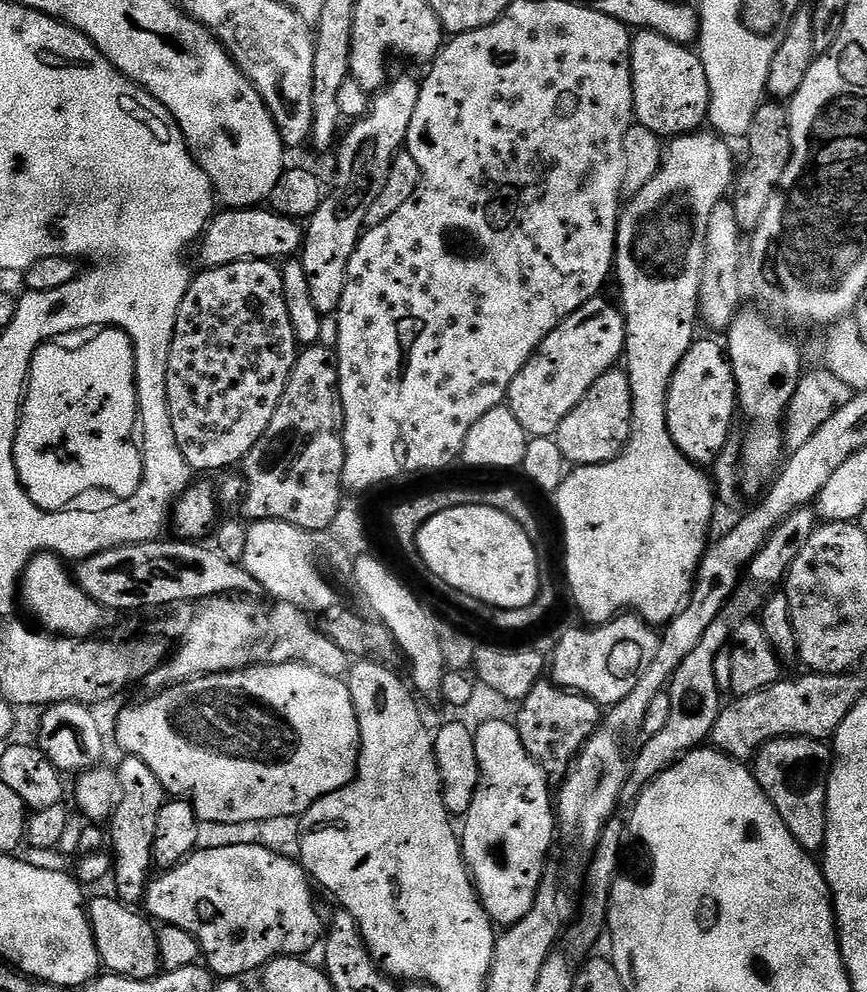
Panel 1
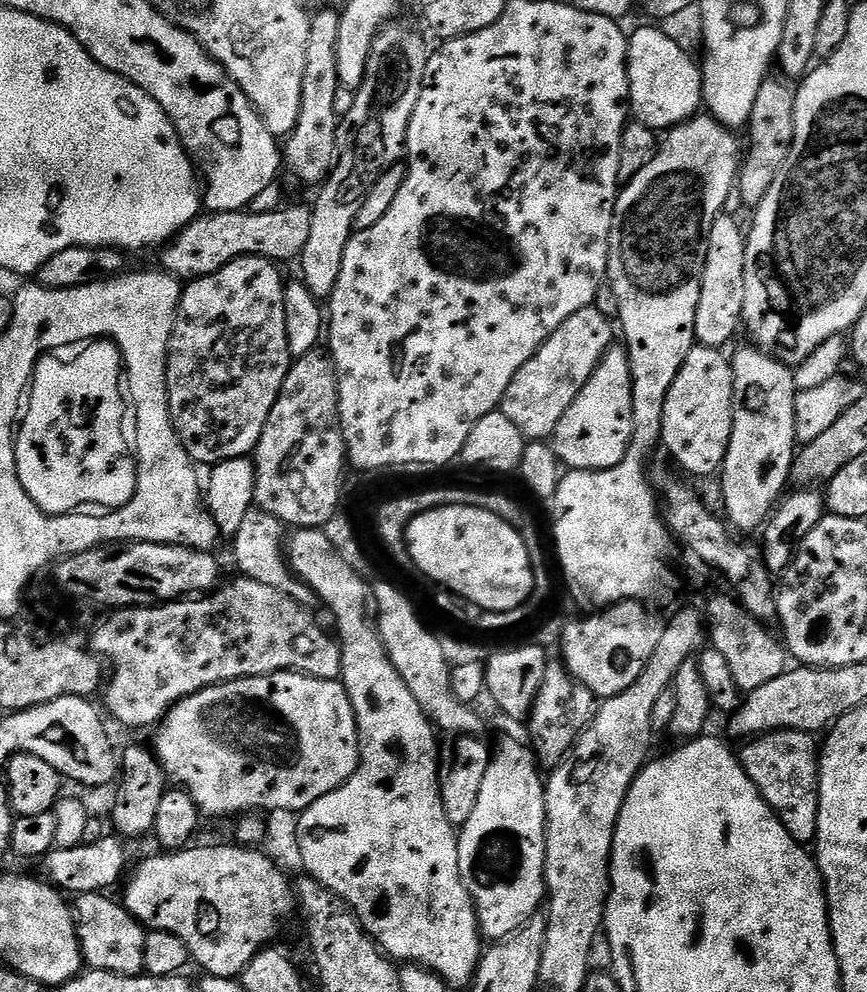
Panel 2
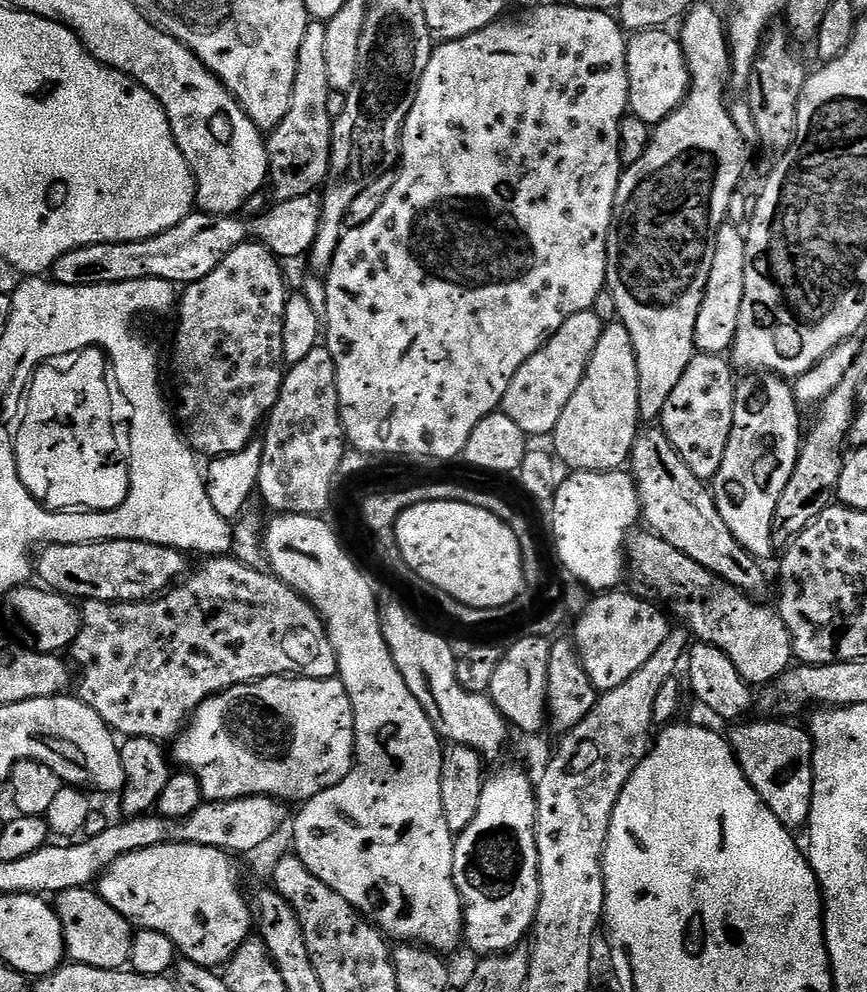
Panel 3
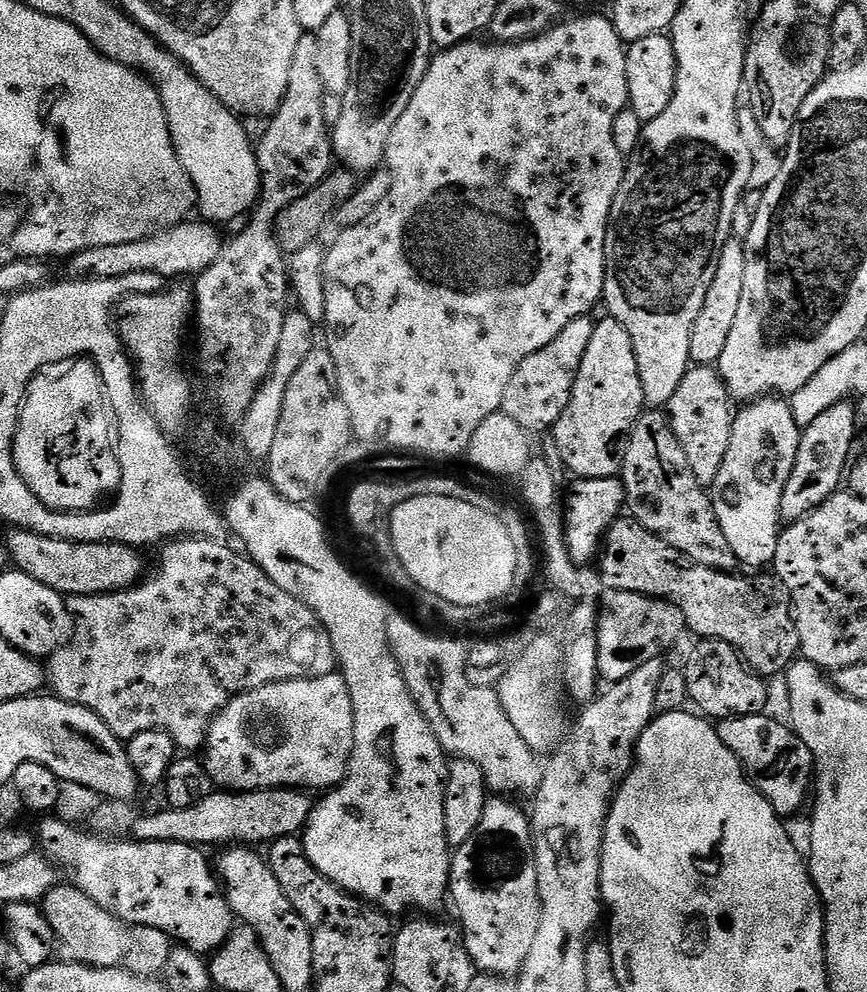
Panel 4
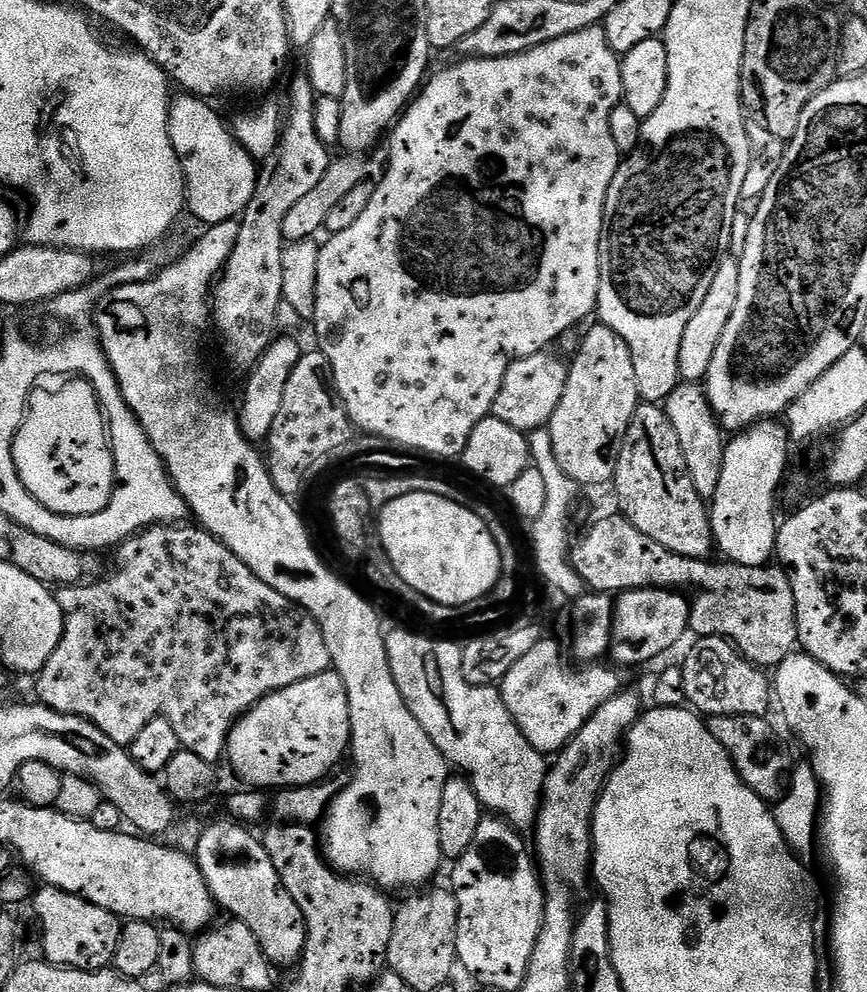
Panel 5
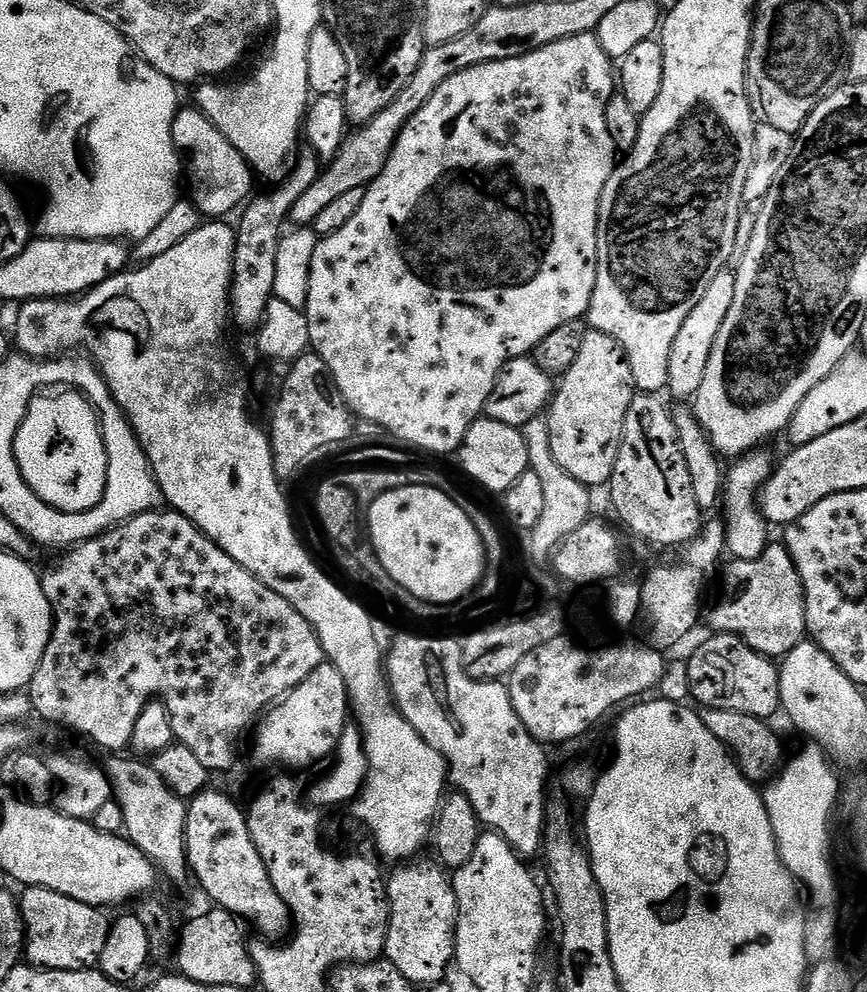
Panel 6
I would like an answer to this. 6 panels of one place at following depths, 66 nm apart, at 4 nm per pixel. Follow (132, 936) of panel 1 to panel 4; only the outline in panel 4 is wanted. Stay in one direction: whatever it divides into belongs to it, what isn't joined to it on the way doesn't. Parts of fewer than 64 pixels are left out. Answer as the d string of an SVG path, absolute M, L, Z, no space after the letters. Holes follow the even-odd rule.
M57 886L44 895L42 911L52 931L55 951L66 964L84 964L88 968L114 968L124 963L129 929L124 921L98 906L75 887Z

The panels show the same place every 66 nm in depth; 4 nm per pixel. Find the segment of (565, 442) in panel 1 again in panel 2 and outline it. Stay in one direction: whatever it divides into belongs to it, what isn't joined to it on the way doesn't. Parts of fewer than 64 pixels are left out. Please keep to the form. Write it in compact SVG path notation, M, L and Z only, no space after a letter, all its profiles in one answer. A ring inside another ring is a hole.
M613 346L600 359L578 398L570 402L570 410L562 414L558 426L552 431L550 443L565 469L601 472L622 463L632 445L633 430L634 394L628 349Z

